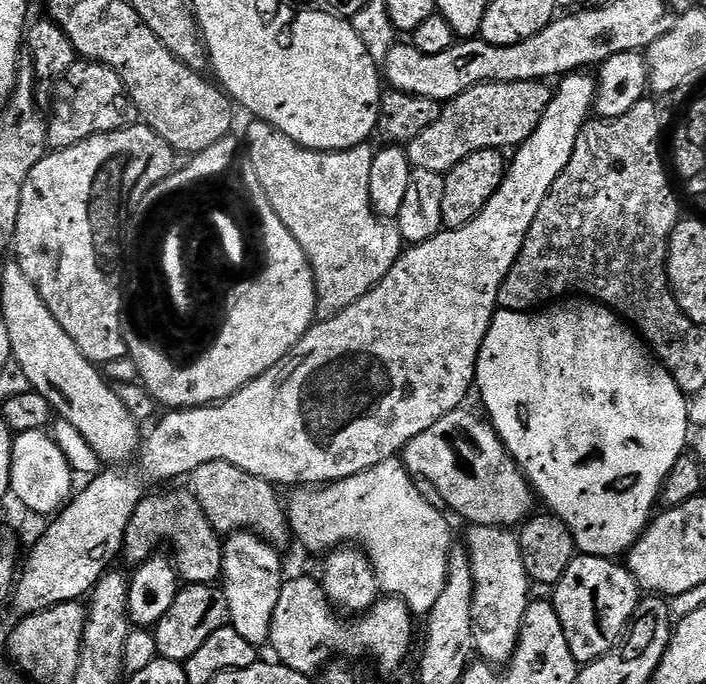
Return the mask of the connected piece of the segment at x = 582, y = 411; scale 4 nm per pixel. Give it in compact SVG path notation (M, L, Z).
M576 302L573 308L556 308L560 306L548 306L543 310L533 310L531 312L505 312L503 310L497 311L496 315L492 317L492 324L488 327L488 333L486 338L482 342L482 350L478 354L476 359L476 382L475 387L480 388L480 400L484 403L484 408L488 413L486 413L487 419L490 421L492 429L496 431L496 436L499 438L503 444L504 449L510 453L512 460L518 467L520 467L521 472L523 472L525 478L528 480L528 484L532 487L533 493L545 504L547 511L551 515L556 516L562 522L566 522L566 526L570 530L570 534L574 538L577 549L583 555L586 556L607 556L609 558L620 558L627 553L628 549L634 546L634 542L638 537L644 533L644 529L648 527L648 521L652 519L654 513L658 508L658 501L661 499L664 483L666 478L670 474L670 470L674 470L674 462L678 462L680 456L685 455L687 446L690 444L690 432L688 436L688 431L690 431L690 425L688 423L688 402L689 397L681 390L678 386L678 382L674 382L674 378L664 369L664 365L656 359L655 355L646 347L643 339L621 317L617 316L611 308L603 305L597 304L595 302Z

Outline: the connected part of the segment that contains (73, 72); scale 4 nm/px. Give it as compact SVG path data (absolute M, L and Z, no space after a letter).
M81 59L70 66L65 76L60 77L55 88L52 117L46 120L48 148L52 150L69 148L98 134L116 132L129 123L128 115L134 112L132 101L124 91L122 78L105 64Z

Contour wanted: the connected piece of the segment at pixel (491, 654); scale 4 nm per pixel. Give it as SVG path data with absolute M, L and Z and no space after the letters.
M482 526L469 527L468 562L472 566L472 642L474 652L481 661L493 666L503 666L511 660L516 642L520 637L522 618L530 603L528 588L530 581L526 566L522 562L522 550L517 533L511 527Z

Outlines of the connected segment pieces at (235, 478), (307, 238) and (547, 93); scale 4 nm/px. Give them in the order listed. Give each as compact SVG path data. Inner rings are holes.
M206 462L198 466L190 477L190 491L202 506L202 514L221 534L233 532L253 532L261 536L267 544L277 550L284 550L288 543L293 543L292 526L288 522L286 504L280 501L277 485L260 476L250 474L246 470L238 470L238 466L230 466L230 462Z
M256 118L248 128L248 152L246 159L253 164L258 180L262 184L270 206L277 214L277 221L302 246L312 267L312 277L316 283L316 314L327 318L336 316L346 306L358 302L394 266L402 251L400 230L395 223L385 222L377 216L370 202L370 166L374 155L368 144L348 148L344 152L315 152L294 142L282 130L270 126L265 120Z
M539 80L526 82L490 82L479 84L458 98L447 101L437 118L418 138L406 145L408 160L415 170L434 170L446 174L462 158L478 150L515 150L534 134L546 106L552 101L553 89Z

